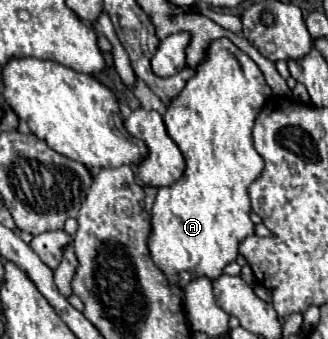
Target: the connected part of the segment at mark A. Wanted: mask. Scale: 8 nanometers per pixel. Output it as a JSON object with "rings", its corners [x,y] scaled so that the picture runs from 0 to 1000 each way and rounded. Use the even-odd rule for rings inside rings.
{"rings":[[[646,118],[622,159],[628,177],[598,195],[598,218],[567,242],[555,271],[506,313],[506,389],[549,437],[567,472],[567,501],[537,543],[512,555],[482,555],[463,608],[463,690],[451,702],[463,767],[549,850],[561,850],[561,838],[598,814],[665,820],[683,785],[720,767],[726,720],[750,696],[774,690],[774,661],[762,649],[756,549],[793,519],[805,472],[768,431],[768,378],[780,342],[793,336],[793,319],[829,283],[829,265],[811,248],[780,183],[707,118]]]}

